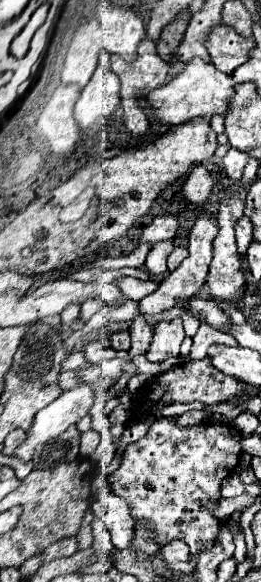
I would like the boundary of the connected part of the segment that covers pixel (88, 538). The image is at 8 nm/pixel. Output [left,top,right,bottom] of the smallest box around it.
[77,509,93,551]

